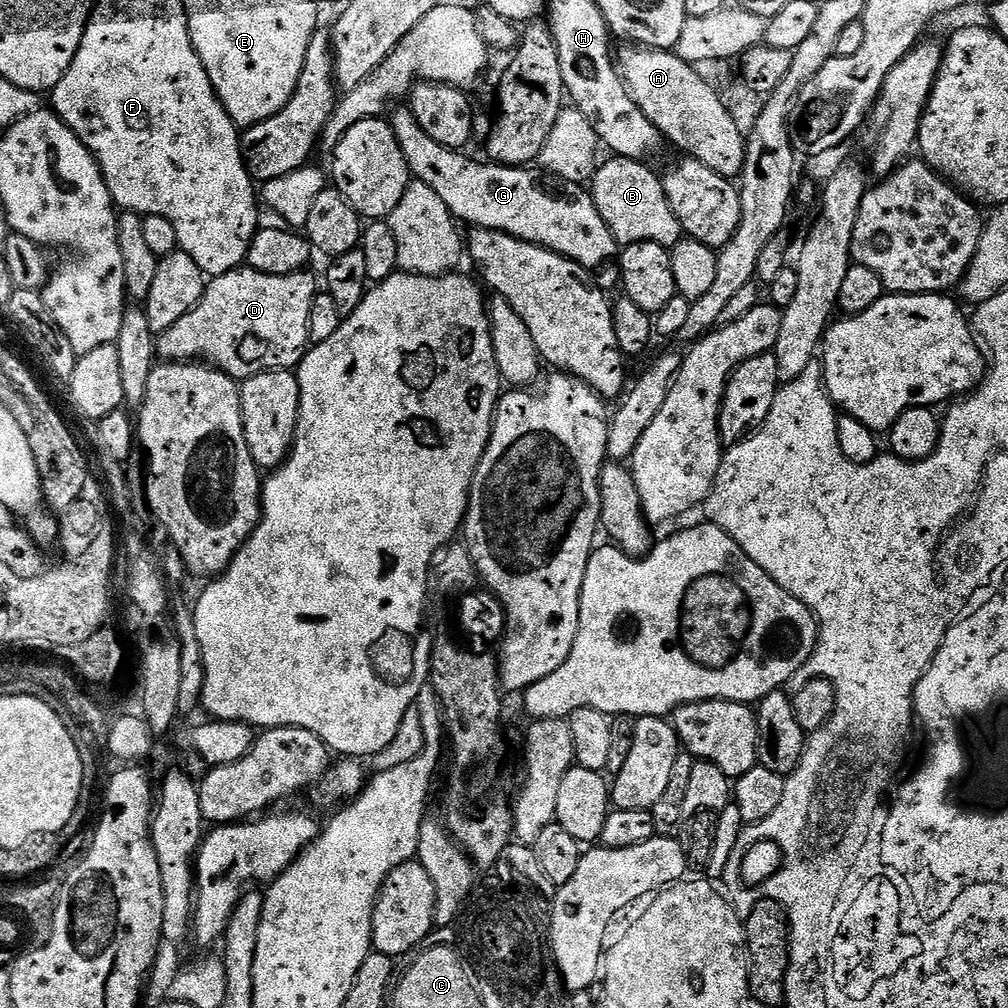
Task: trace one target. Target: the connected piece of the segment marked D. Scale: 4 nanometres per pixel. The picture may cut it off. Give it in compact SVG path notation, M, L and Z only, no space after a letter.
M241 266L235 268L233 272L211 277L207 281L204 297L200 299L198 306L194 306L190 314L178 318L178 322L174 322L170 330L159 333L159 355L168 362L205 360L211 367L219 368L237 382L249 380L252 376L263 372L295 369L310 347L308 338L310 306L318 294L316 280L310 273L311 271L305 270L285 276L271 276Z

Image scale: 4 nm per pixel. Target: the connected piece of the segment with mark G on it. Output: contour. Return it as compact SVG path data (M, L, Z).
M400 107L404 108L391 113L390 123L398 146L402 146L408 171L446 202L457 221L464 223L465 220L472 228L505 232L519 240L549 248L584 270L600 268L607 260L617 259L614 234L610 226L602 222L602 214L598 214L598 206L594 206L587 187L559 180L536 166L479 164L476 160L467 160L463 151L434 142L434 138L418 126L418 118L414 118L411 107Z

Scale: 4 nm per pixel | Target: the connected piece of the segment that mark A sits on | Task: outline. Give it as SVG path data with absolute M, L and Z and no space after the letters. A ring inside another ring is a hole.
M624 46L618 52L618 71L624 79L628 93L638 102L642 114L654 122L665 141L668 140L676 148L681 148L681 153L687 154L691 159L702 162L702 166L710 166L719 176L729 178L739 177L744 169L744 146L746 137L738 132L737 123L730 116L729 111L722 106L722 96L708 80L699 76L693 65L683 61L675 51L662 48L641 48L639 46Z

